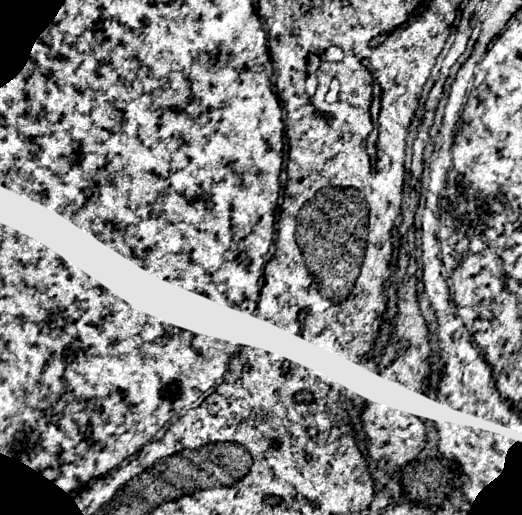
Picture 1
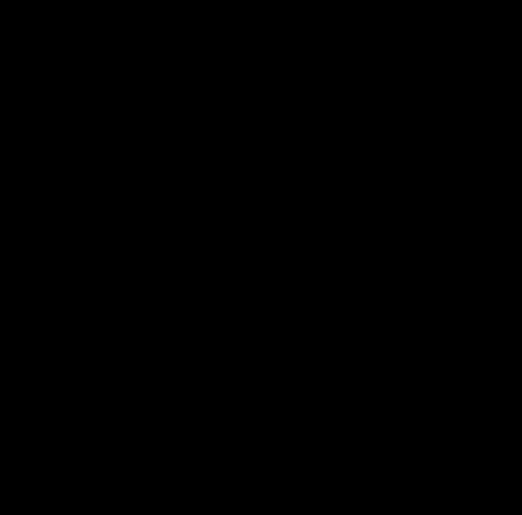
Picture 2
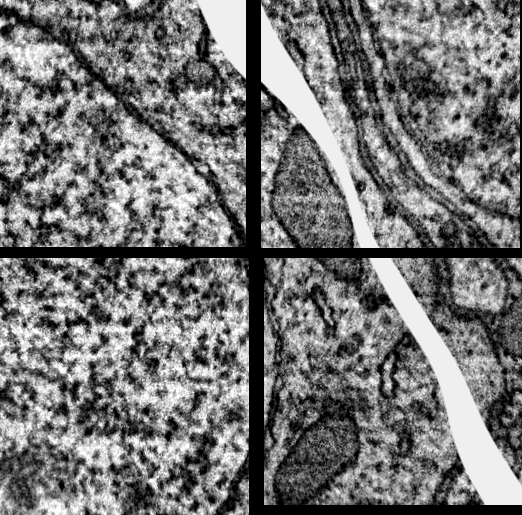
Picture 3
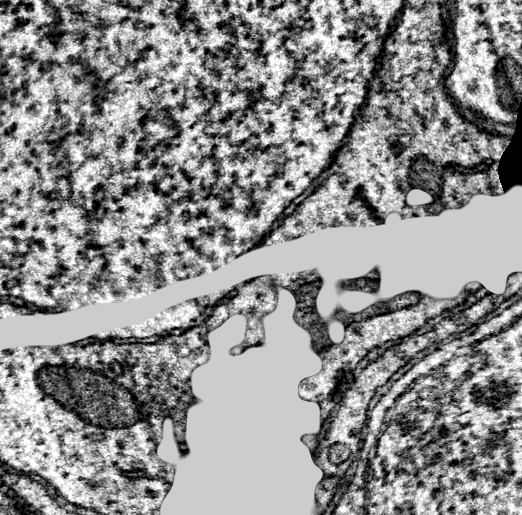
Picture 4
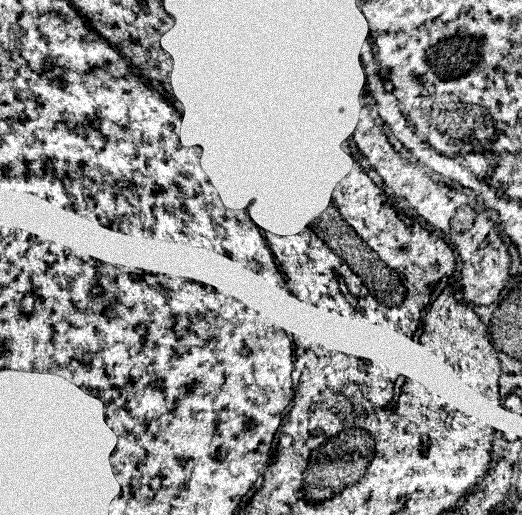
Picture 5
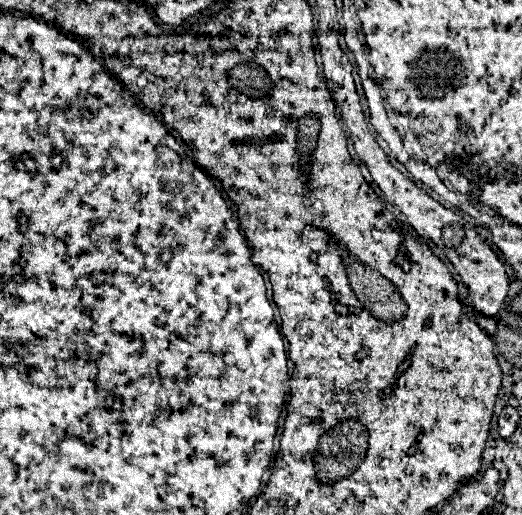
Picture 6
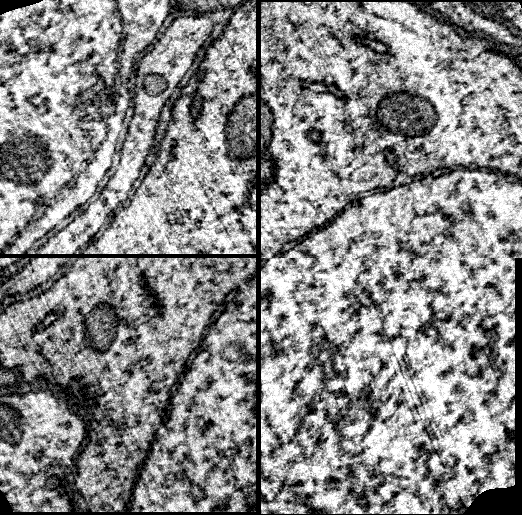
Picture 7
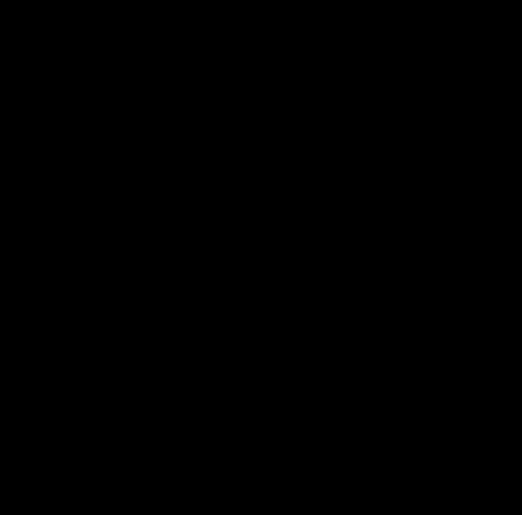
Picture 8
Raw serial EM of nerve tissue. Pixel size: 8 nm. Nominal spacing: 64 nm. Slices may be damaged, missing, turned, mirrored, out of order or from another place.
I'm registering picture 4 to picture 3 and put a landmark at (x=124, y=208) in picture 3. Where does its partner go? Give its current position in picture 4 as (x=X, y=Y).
(x=263, y=121)

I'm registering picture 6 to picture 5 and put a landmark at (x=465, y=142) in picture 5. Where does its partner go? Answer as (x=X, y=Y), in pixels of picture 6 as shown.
(x=445, y=162)

